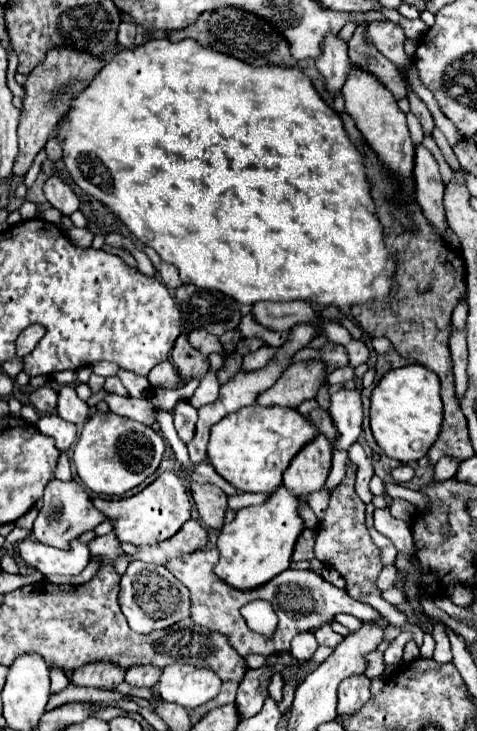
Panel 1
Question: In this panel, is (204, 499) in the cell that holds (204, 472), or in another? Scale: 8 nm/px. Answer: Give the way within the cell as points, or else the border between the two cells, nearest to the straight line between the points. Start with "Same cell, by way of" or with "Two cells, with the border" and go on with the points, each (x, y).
Two cells, with the border (192, 481), (201, 484), (214, 484), (215, 486), (218, 486), (228, 497)

